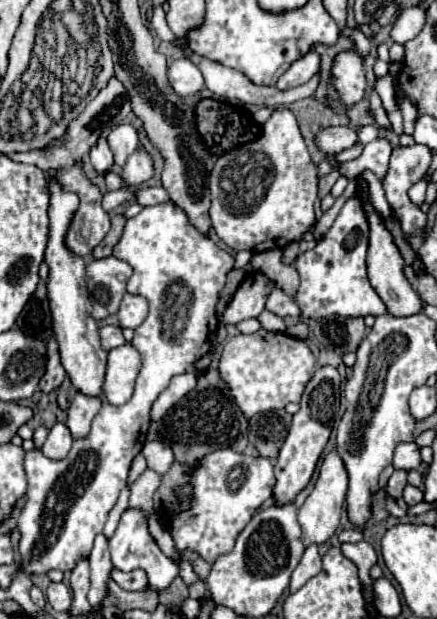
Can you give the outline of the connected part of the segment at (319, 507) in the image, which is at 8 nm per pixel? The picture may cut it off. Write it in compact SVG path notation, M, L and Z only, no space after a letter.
M332 450L320 466L318 482L316 482L312 494L306 498L306 502L298 510L298 522L302 526L302 544L304 546L312 546L312 544L320 546L336 532L336 528L340 524L340 516L342 516L342 504L346 498L346 490L348 490L348 474L344 472L344 464L342 464L338 452Z

